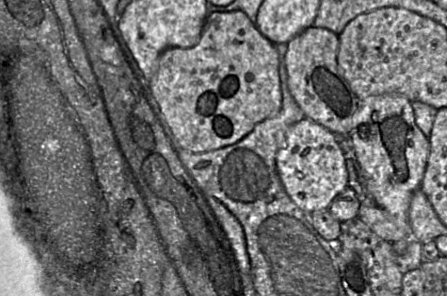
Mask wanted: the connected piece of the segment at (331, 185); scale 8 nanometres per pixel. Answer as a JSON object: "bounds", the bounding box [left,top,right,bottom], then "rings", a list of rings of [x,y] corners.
{"bounds":[276,119,348,213],"rings":[[[302,119],[287,132],[286,143],[276,155],[276,168],[291,200],[305,213],[328,210],[332,200],[348,187],[346,158],[337,136],[322,125]]]}

